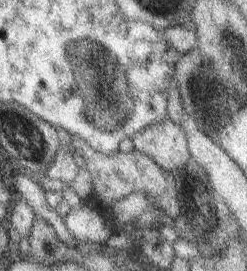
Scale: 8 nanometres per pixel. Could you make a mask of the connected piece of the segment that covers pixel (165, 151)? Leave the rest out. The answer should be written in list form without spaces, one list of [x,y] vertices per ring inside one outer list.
[[[168,118],[131,136],[132,149],[142,152],[162,171],[173,173],[188,163],[187,140],[179,125]]]

